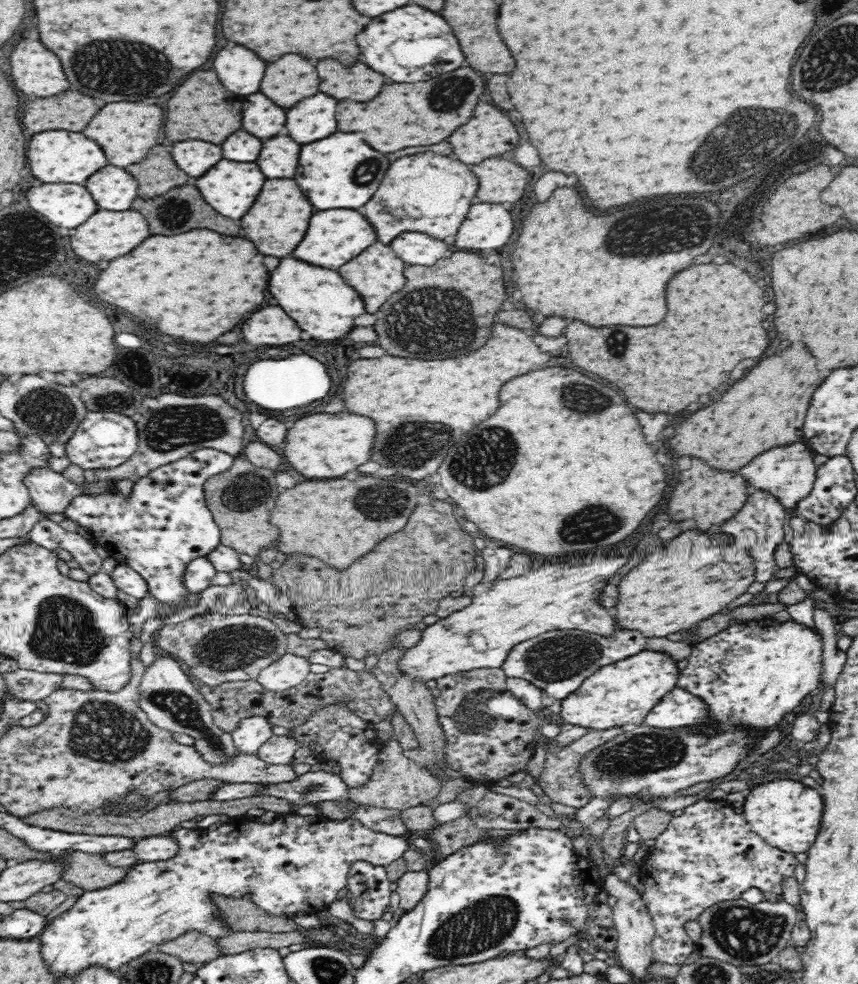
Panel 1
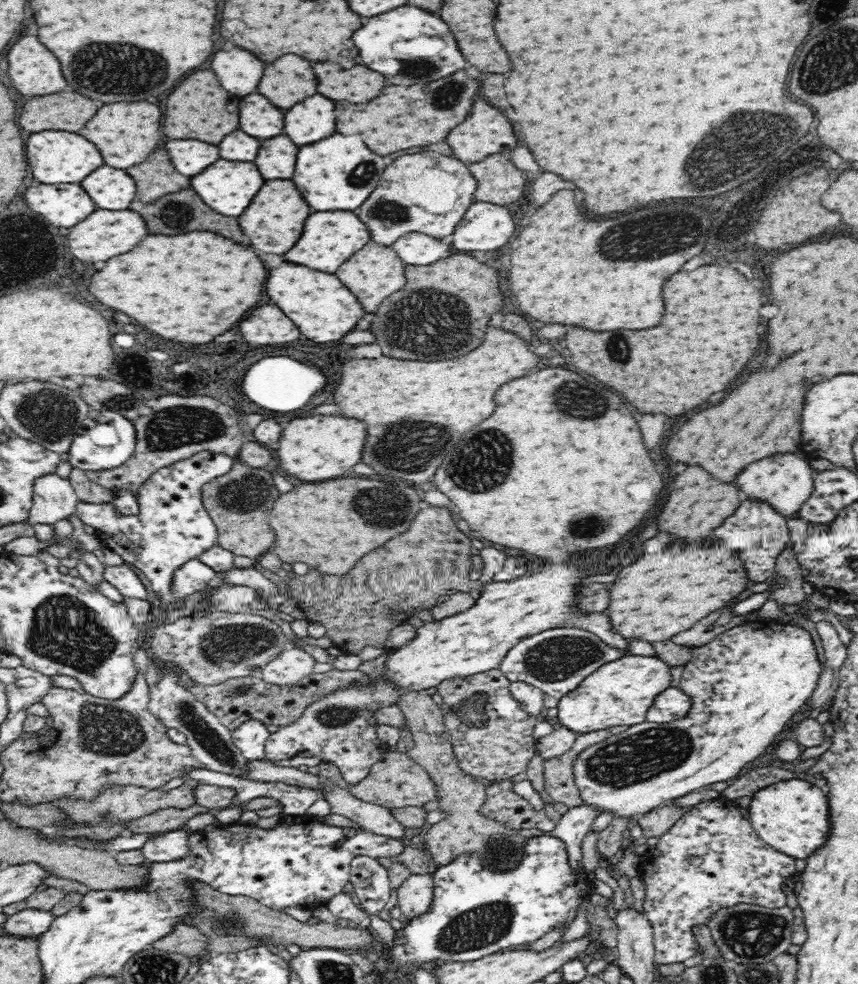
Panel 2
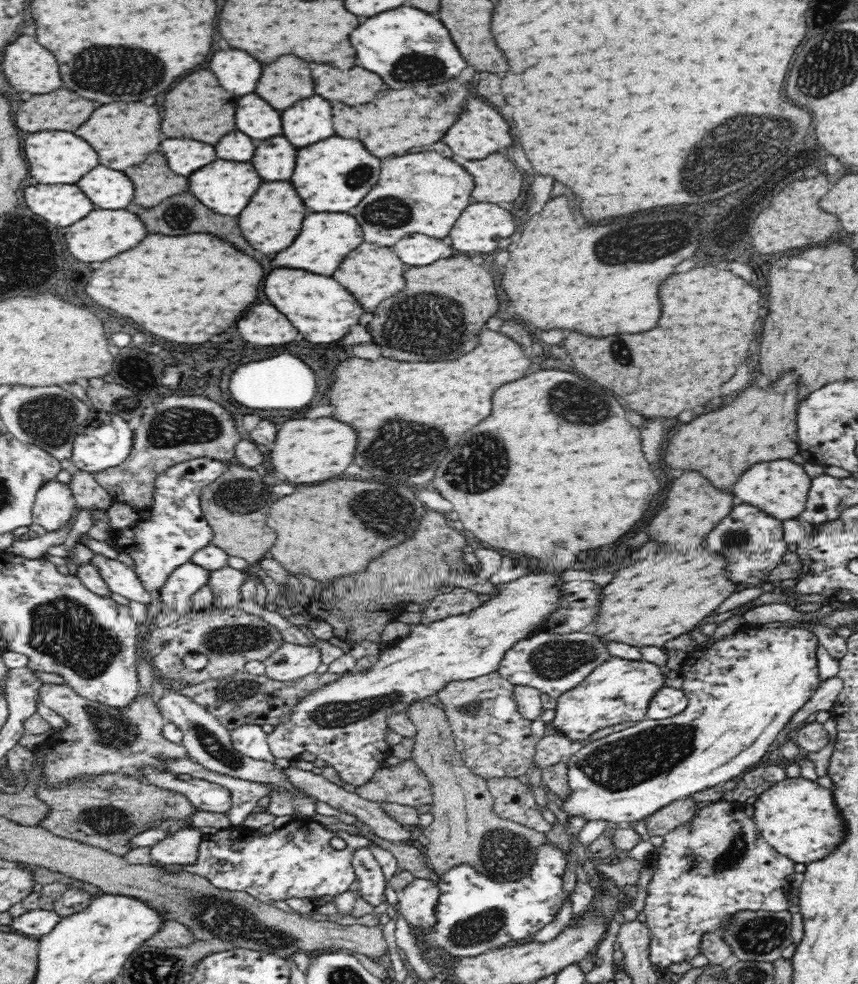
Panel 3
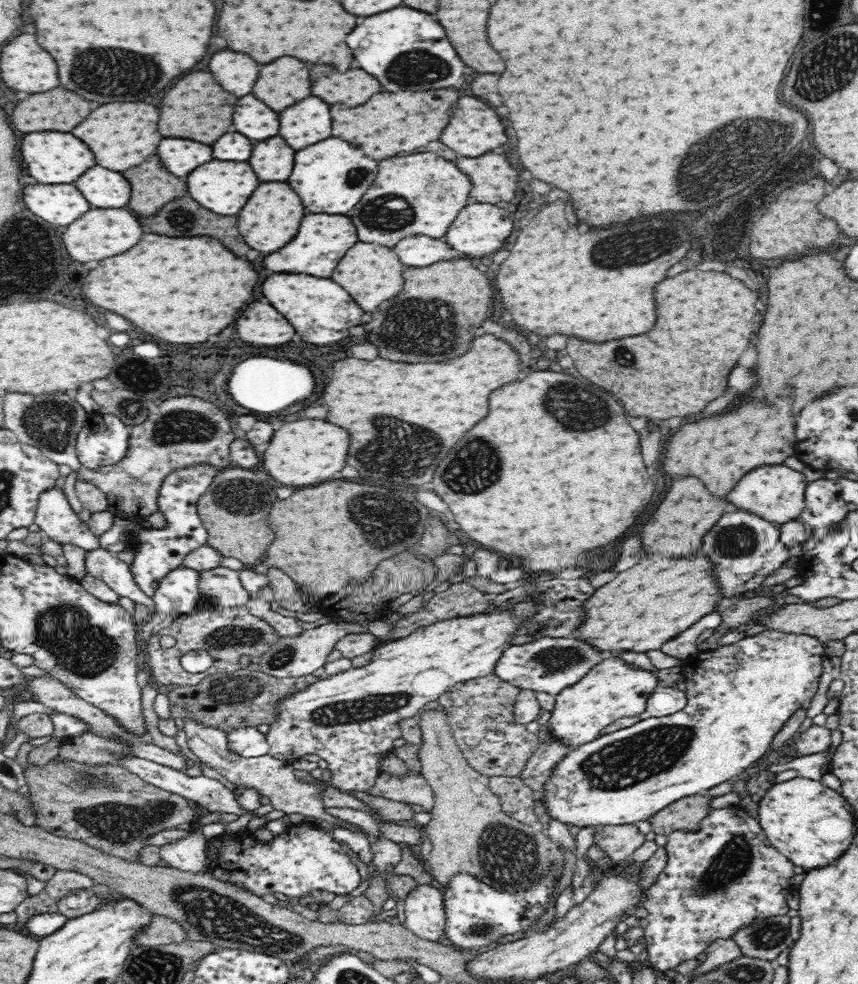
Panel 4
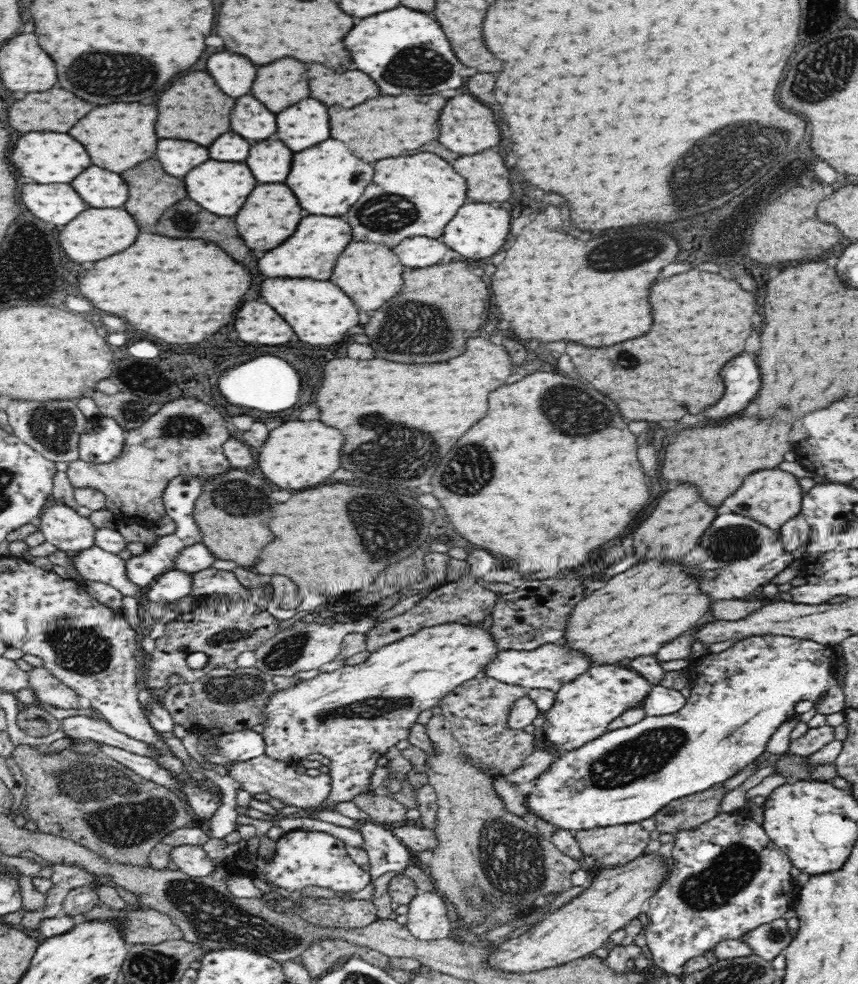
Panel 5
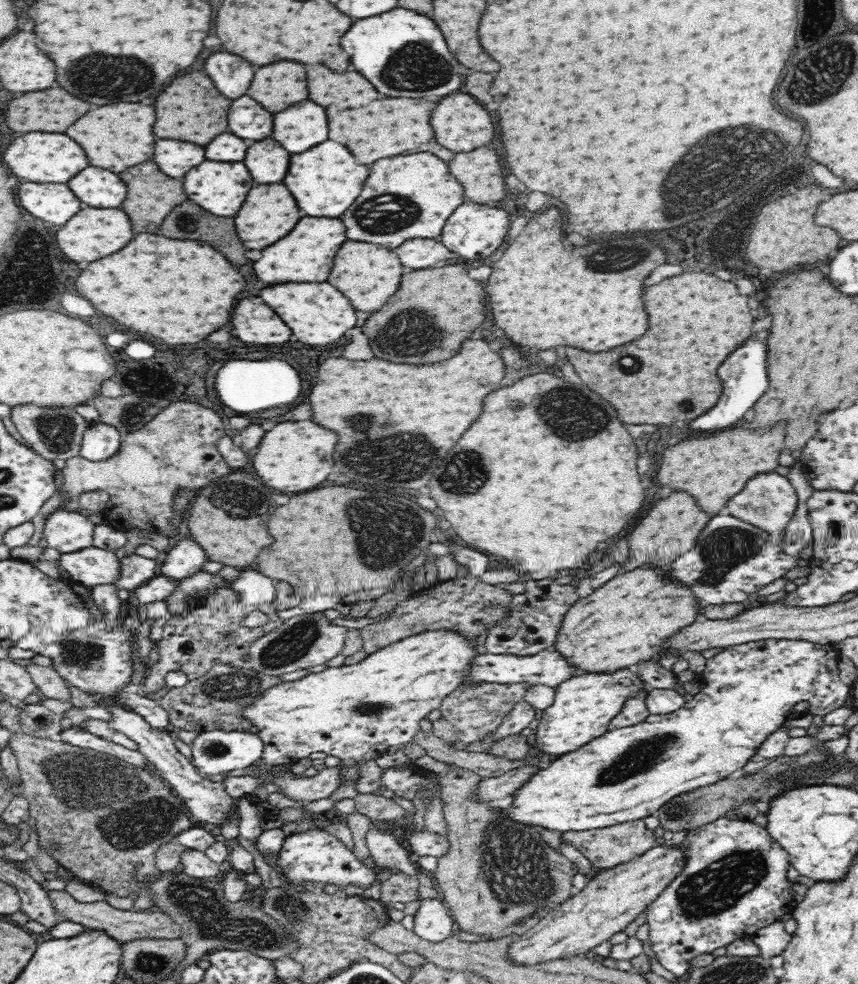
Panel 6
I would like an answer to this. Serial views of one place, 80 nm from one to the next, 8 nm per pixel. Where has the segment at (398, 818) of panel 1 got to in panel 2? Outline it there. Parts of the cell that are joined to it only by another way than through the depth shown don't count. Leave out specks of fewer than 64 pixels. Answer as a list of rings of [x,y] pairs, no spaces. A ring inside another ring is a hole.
[[[325,784],[326,800],[330,803],[333,814],[342,815],[355,825],[370,830],[376,835],[402,839],[410,832],[394,818],[389,808],[364,802],[350,794],[348,788]]]

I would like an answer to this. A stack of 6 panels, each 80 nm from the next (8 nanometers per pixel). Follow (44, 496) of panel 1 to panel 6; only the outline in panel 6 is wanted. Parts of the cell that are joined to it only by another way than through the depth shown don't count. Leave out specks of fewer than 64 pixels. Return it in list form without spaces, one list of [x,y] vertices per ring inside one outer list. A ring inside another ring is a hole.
[[[58,508],[45,520],[43,537],[47,546],[61,553],[78,552],[93,545],[96,524],[76,510]]]

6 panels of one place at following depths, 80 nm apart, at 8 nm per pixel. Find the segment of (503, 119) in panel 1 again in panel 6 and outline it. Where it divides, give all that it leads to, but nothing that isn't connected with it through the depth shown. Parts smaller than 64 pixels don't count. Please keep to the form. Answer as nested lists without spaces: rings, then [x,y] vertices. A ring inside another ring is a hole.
[[[452,94],[452,96],[440,100],[436,110],[432,112],[430,124],[436,132],[436,140],[444,148],[454,150],[454,152],[472,152],[472,150],[492,142],[492,138],[494,138],[494,124],[492,124],[492,118],[488,114],[488,110],[484,110],[468,94]]]

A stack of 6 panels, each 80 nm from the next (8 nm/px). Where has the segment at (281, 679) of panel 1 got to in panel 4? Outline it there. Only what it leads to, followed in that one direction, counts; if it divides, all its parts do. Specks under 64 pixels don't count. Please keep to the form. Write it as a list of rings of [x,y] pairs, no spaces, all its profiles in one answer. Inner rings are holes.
[[[374,621],[369,625],[345,624],[344,626],[338,623],[330,622],[322,624],[315,628],[304,631],[302,635],[293,638],[280,637],[260,658],[258,658],[261,666],[261,671],[267,675],[280,678],[294,678],[312,673],[320,666],[326,664],[326,656],[334,644],[346,636],[348,633],[372,633],[379,641],[384,642],[392,635],[395,623],[387,623],[385,621]]]

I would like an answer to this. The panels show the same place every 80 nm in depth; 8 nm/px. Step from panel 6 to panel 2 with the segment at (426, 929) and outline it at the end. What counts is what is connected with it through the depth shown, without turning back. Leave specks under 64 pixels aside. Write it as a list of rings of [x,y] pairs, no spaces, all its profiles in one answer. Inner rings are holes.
[[[410,874],[397,888],[397,905],[402,918],[416,918],[428,910],[432,902],[432,874]]]

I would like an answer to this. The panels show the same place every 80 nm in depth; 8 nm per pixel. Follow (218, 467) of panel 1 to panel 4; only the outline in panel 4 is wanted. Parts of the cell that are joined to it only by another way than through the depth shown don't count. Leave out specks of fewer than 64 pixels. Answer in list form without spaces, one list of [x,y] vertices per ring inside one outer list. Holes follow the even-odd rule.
[[[198,462],[198,464],[192,464],[190,466],[184,466],[184,468],[176,468],[172,470],[160,484],[158,490],[158,511],[162,512],[165,517],[166,523],[162,528],[144,527],[139,530],[126,534],[126,544],[130,546],[130,552],[134,554],[134,561],[131,564],[131,571],[134,575],[136,584],[148,595],[153,596],[156,592],[156,585],[175,568],[183,565],[184,557],[196,548],[206,544],[209,534],[200,518],[197,511],[198,500],[202,494],[208,490],[208,487],[212,484],[214,477],[220,472],[215,466],[206,462]]]

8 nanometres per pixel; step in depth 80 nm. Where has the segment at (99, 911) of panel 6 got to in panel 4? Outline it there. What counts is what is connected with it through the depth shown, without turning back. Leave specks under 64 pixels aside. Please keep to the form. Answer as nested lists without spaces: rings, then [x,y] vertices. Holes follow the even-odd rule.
[[[153,915],[151,923],[135,938],[135,944],[155,947],[172,943],[180,944],[187,938],[187,932],[174,919]]]

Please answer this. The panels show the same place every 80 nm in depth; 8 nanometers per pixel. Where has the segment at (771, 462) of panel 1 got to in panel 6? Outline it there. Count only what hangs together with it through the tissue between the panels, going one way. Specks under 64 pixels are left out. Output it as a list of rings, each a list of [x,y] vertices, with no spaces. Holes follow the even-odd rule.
[[[764,472],[760,476],[754,476],[752,480],[748,480],[744,490],[738,496],[734,496],[732,500],[728,500],[726,508],[732,512],[732,516],[765,530],[770,534],[769,540],[772,542],[780,543],[786,524],[792,520],[796,512],[798,501],[796,489],[786,476],[780,476],[776,472]]]

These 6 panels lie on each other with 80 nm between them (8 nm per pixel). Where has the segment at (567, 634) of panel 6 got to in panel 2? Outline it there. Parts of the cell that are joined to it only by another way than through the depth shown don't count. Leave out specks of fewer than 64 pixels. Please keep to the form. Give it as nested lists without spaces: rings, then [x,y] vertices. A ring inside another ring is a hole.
[[[682,540],[658,554],[646,556],[624,568],[610,588],[613,629],[626,638],[660,642],[690,630],[710,612],[724,608],[732,598],[747,590],[749,578],[744,561],[731,548],[688,548]]]

